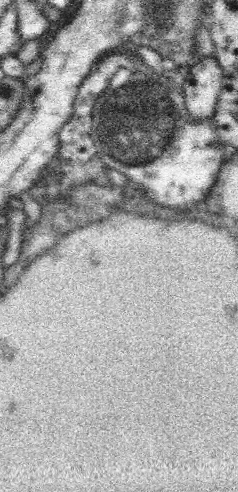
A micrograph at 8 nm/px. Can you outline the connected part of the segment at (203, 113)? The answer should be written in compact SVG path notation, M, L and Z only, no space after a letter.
M214 56L186 69L187 75L182 88L184 90L185 110L194 120L212 118L222 91L222 70Z

